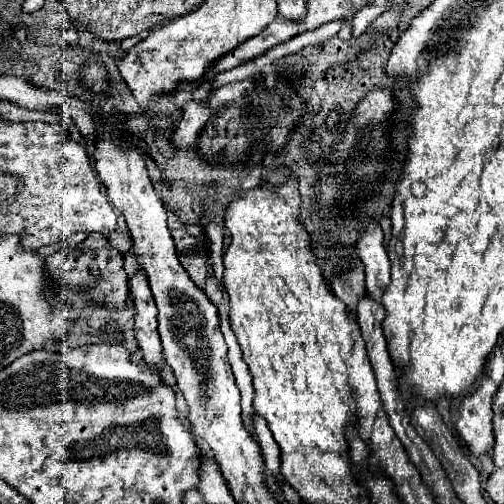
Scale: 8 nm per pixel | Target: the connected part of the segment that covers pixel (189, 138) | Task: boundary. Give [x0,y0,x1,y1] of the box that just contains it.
[173,101,211,149]

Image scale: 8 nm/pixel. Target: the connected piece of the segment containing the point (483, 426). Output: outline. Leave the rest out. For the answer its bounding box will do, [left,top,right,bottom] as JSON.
[455,377,497,457]

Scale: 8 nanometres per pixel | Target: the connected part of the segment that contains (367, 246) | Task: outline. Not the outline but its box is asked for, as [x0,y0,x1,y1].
[357,221,389,301]

